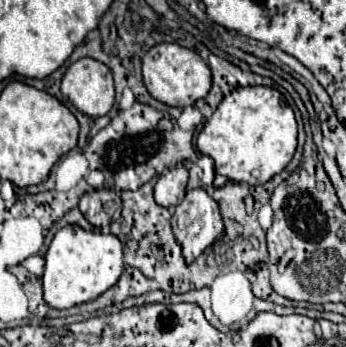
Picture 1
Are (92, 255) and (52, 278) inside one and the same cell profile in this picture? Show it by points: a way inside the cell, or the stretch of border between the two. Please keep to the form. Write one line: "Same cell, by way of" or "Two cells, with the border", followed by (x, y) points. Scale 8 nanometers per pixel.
Same cell, by way of (71, 268)

